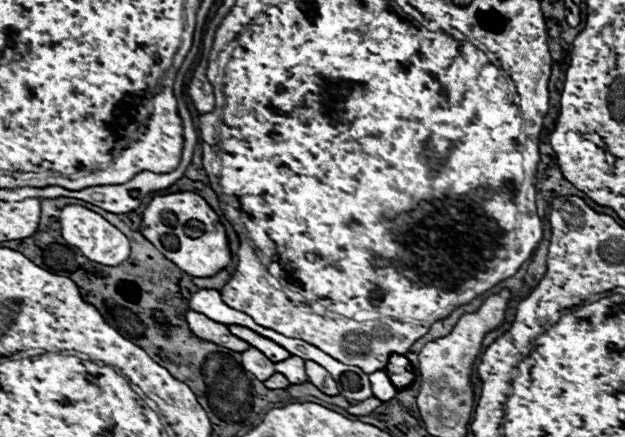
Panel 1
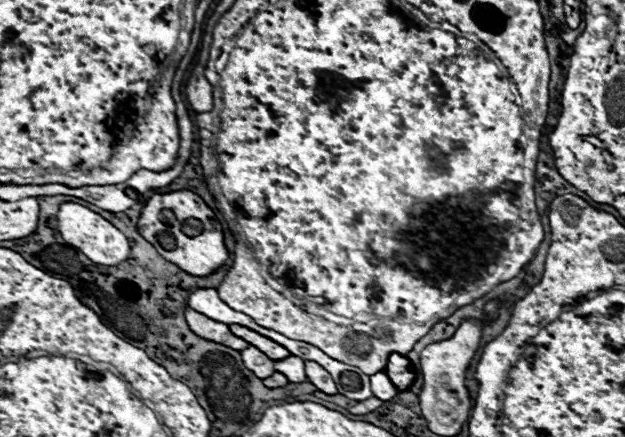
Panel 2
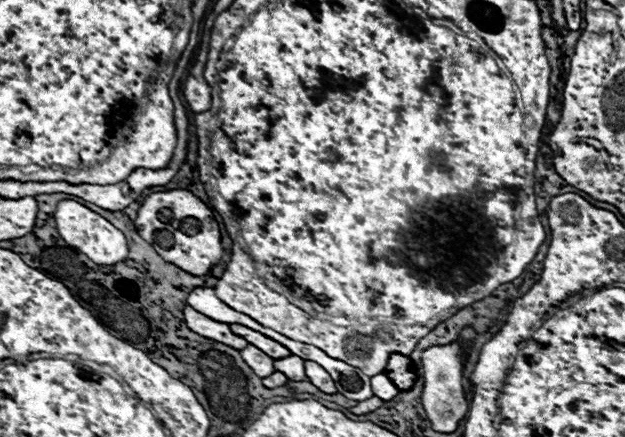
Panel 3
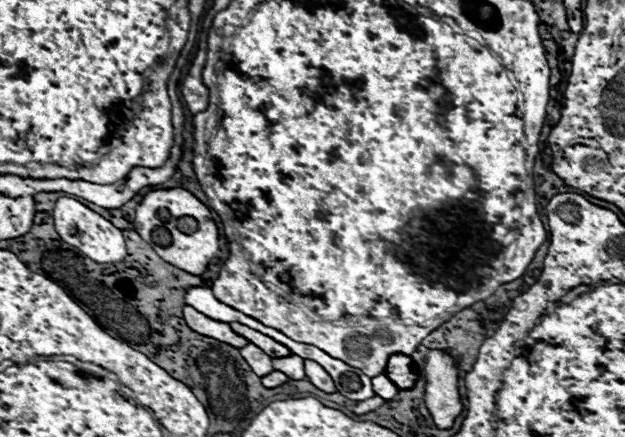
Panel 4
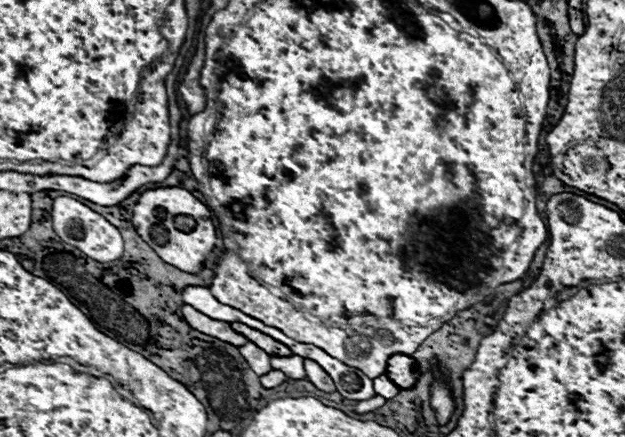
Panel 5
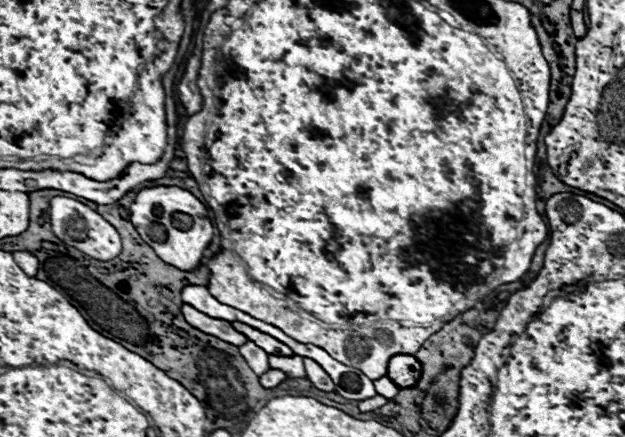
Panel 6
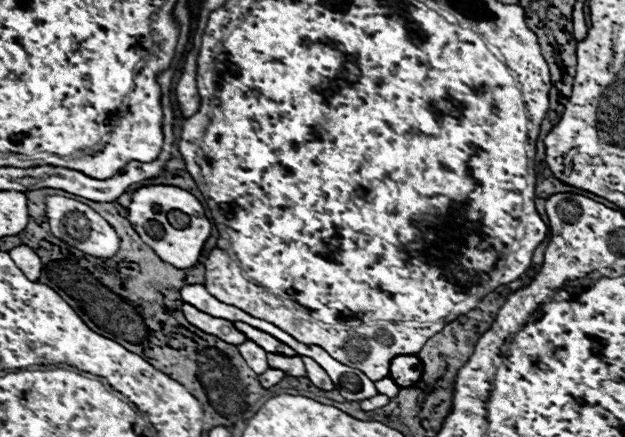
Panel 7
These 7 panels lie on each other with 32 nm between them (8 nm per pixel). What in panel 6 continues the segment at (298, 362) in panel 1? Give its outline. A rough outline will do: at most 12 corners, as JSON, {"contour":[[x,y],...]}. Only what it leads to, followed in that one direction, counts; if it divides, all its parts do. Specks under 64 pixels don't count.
{"contour":[[270,356],[270,368],[306,378],[300,356]]}

